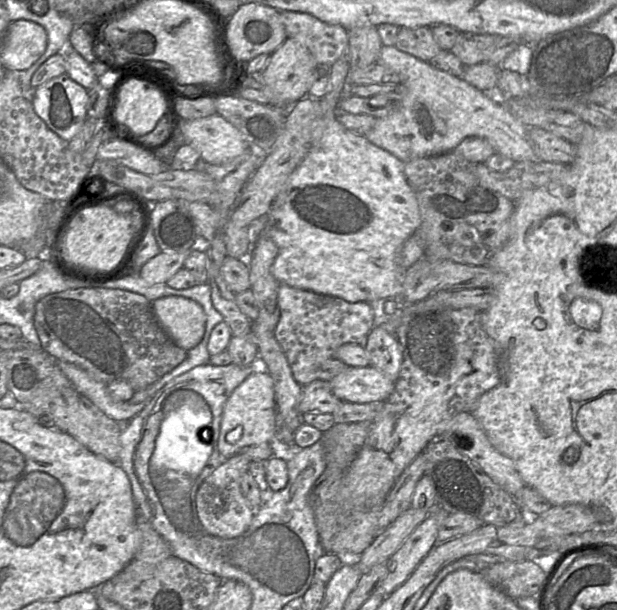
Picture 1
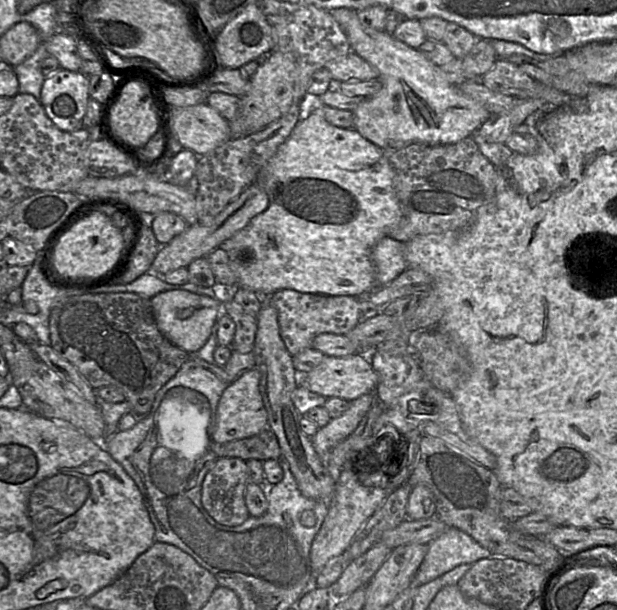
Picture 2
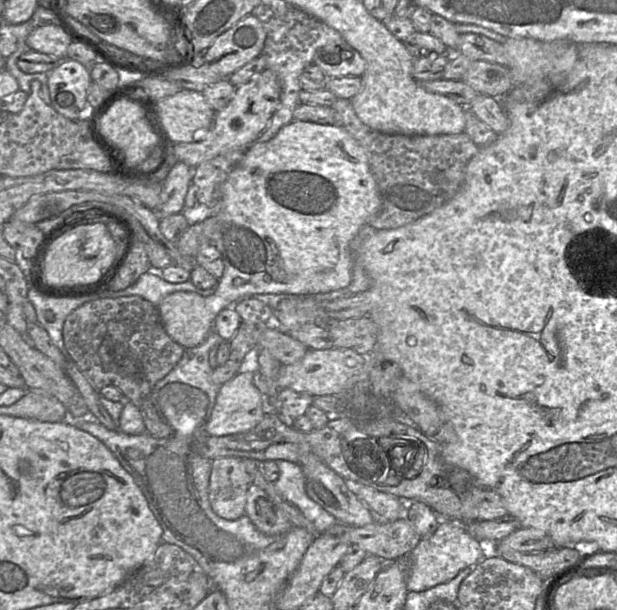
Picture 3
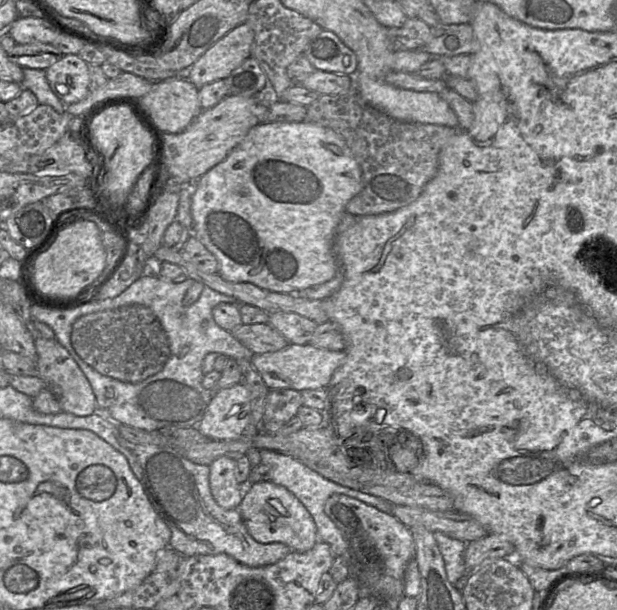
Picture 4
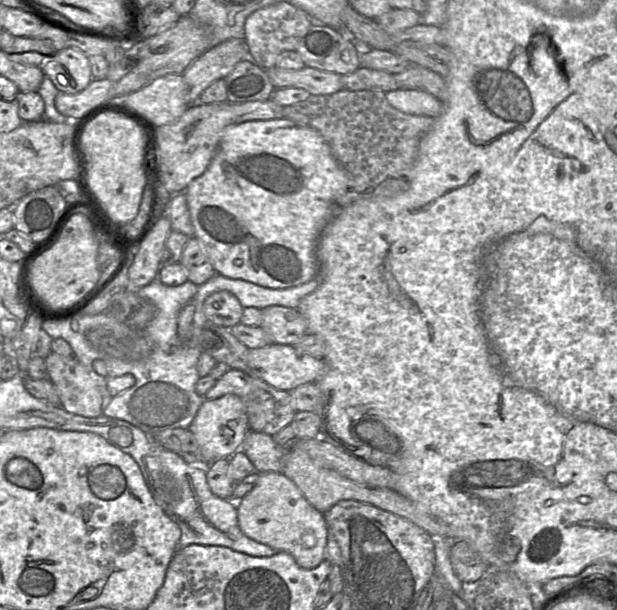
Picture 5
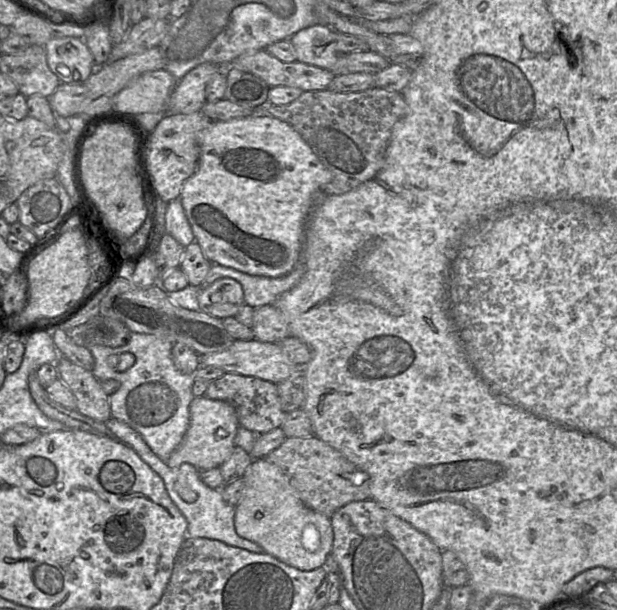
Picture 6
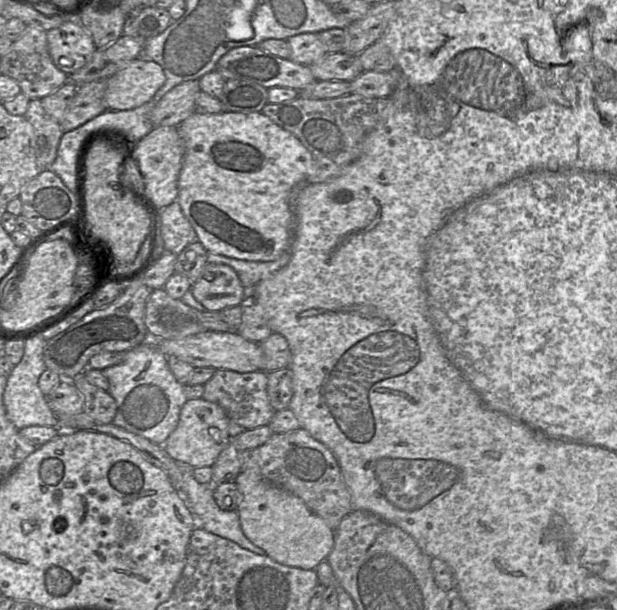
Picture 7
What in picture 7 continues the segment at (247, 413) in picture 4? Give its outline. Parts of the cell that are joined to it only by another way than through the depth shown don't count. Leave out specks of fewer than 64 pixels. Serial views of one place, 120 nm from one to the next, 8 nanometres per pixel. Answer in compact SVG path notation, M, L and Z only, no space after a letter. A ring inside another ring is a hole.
M202 397L187 400L180 410L176 428L161 446L177 462L184 462L193 468L212 467L221 451L230 443L229 422L225 410L218 404Z

